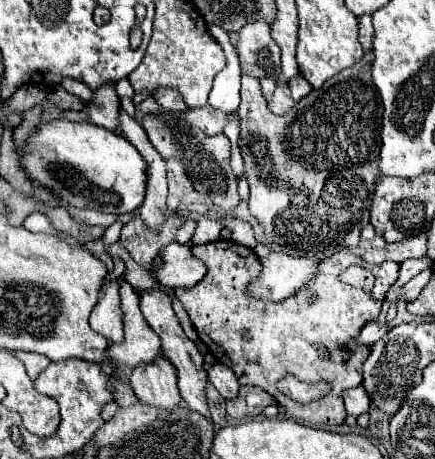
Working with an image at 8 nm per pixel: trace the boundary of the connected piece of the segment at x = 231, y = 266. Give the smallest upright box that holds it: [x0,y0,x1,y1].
[174,240,398,424]

